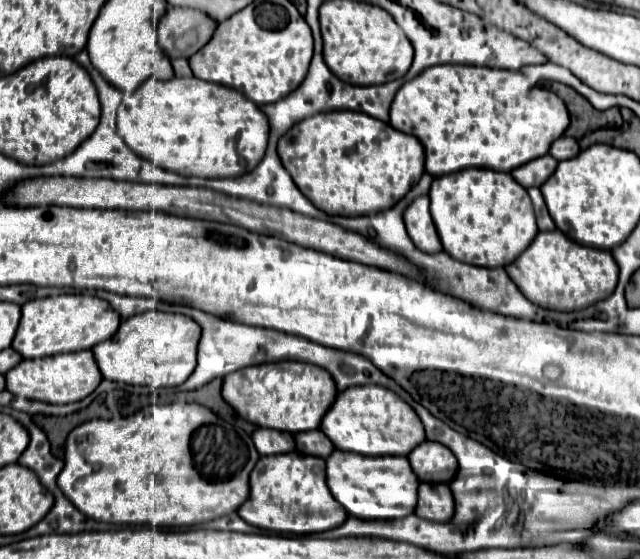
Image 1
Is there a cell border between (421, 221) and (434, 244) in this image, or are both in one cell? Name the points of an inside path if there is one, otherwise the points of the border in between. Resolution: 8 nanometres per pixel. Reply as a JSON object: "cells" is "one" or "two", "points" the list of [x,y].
{"cells":"one","points":[[430,243]]}

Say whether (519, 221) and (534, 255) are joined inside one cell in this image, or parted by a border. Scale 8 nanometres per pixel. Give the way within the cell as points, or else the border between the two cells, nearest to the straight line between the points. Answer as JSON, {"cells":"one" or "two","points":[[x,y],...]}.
{"cells":"two","points":[[504,267],[508,266],[508,263],[513,262],[513,260],[516,260],[527,249],[532,239],[535,239],[538,231]]}

